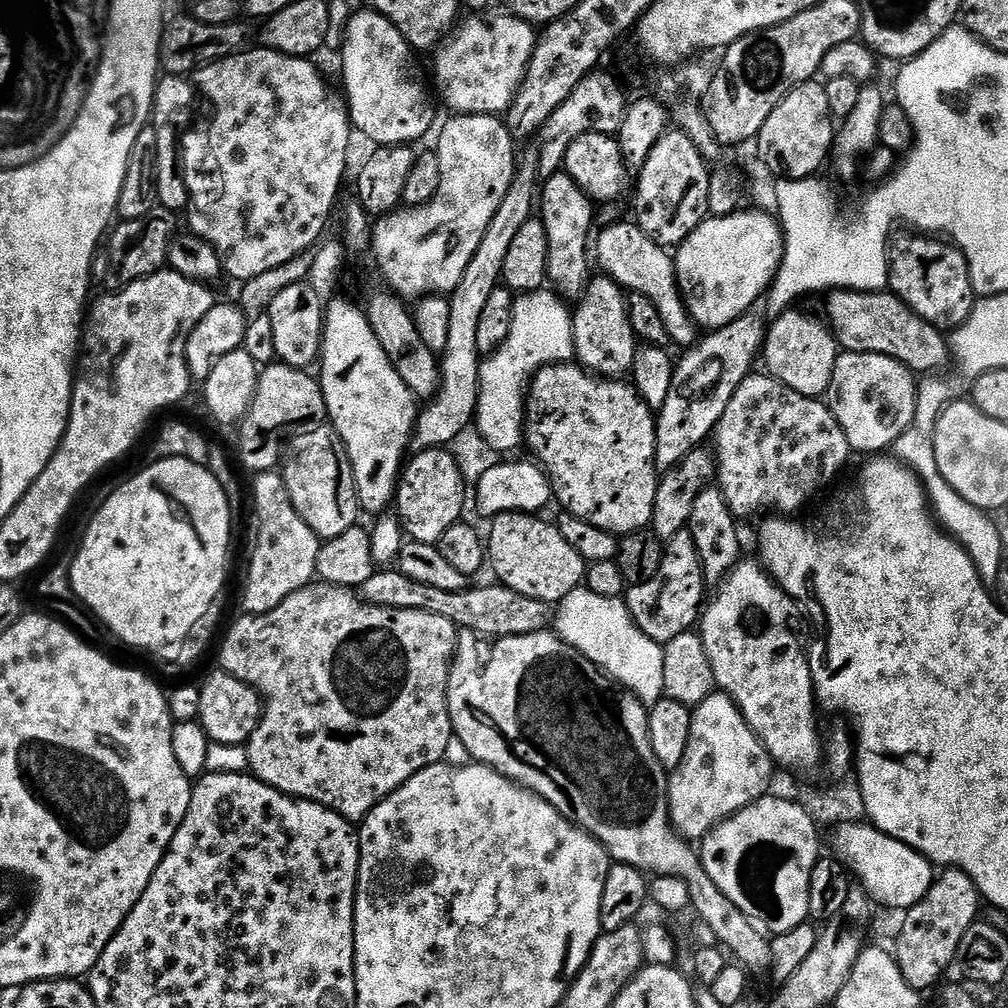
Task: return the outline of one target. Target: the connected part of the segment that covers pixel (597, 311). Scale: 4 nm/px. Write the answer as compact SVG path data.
M607 274L599 275L589 279L584 295L579 297L577 304L580 305L574 308L572 333L576 339L575 359L592 374L628 374L636 361L638 340L628 317L626 292Z

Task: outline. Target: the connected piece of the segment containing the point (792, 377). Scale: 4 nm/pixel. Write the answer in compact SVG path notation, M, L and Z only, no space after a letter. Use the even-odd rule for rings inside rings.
M787 310L780 318L771 321L767 325L764 337L764 347L762 349L762 364L766 367L767 375L773 376L778 382L790 386L790 390L798 390L798 394L803 396L823 397L828 391L836 357L838 355L838 345L835 336L832 335L831 327L827 323L819 324L816 320L811 320L808 316L803 316L797 310Z

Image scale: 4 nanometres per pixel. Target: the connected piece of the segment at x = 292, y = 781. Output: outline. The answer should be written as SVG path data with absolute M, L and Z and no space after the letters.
M321 580L313 581L292 592L278 607L292 608L292 612L296 612L296 616L292 616L292 624L284 624L284 640L280 640L280 644L288 644L292 652L288 652L288 664L280 668L280 676L276 676L276 680L268 680L268 684L264 684L264 676L260 676L256 685L257 689L264 693L264 707L260 725L252 731L252 737L246 743L248 768L251 775L274 790L285 792L287 796L295 796L297 800L320 804L346 821L362 822L387 796L394 794L406 781L414 778L414 774L418 774L430 764L438 764L444 760L446 746L450 746L454 738L452 719L448 713L448 674L449 665L456 655L457 625L444 616L422 609L365 603L353 589Z

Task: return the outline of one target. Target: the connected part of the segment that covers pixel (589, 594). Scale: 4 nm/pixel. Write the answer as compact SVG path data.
M583 586L575 588L566 594L566 598L555 609L554 628L561 640L593 660L617 684L635 694L644 705L657 704L665 695L663 647L638 630L623 599L602 598Z

